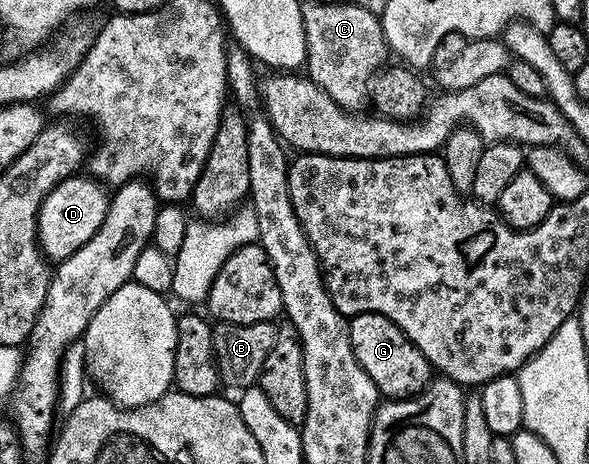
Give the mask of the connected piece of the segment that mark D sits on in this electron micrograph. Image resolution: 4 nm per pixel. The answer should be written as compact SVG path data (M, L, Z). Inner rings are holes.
M84 174L67 176L44 199L40 212L36 216L38 218L36 238L40 251L49 261L59 262L70 258L70 254L74 254L74 250L82 250L82 246L86 246L86 242L90 242L90 238L94 238L98 226L102 226L102 218L106 218L108 213L109 199L110 196L105 185L95 179Z

